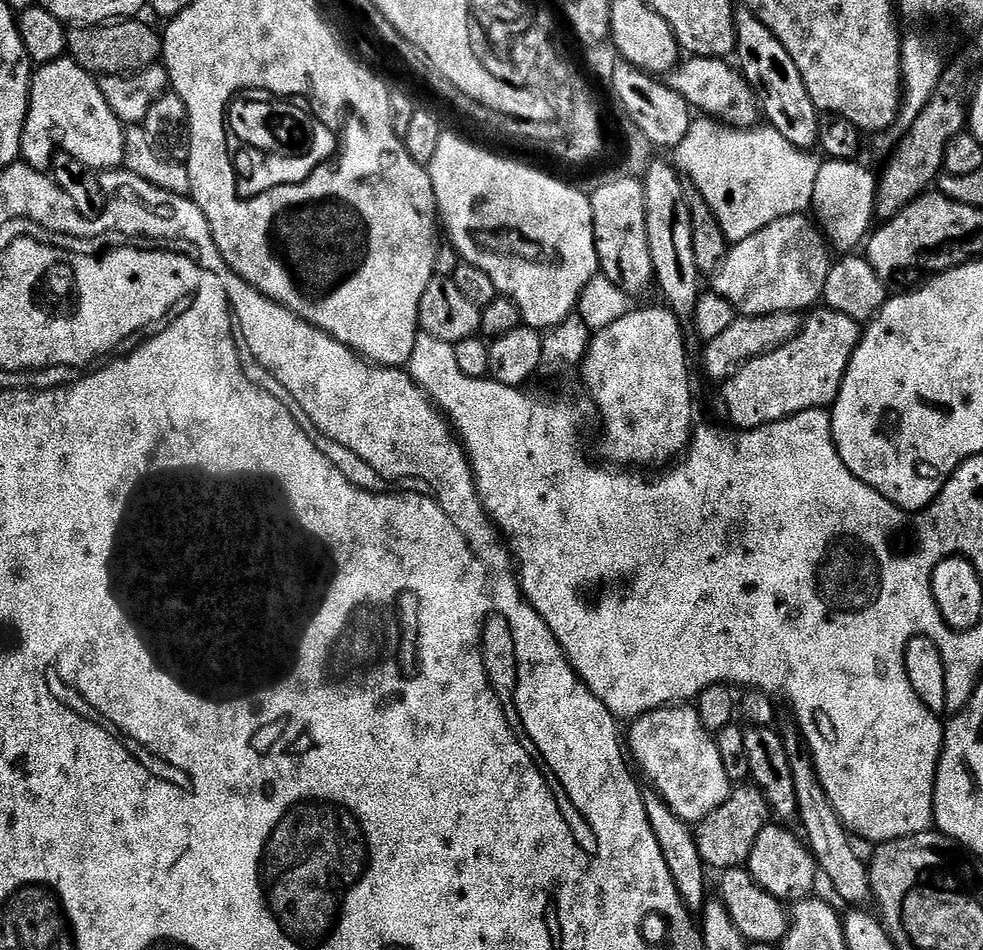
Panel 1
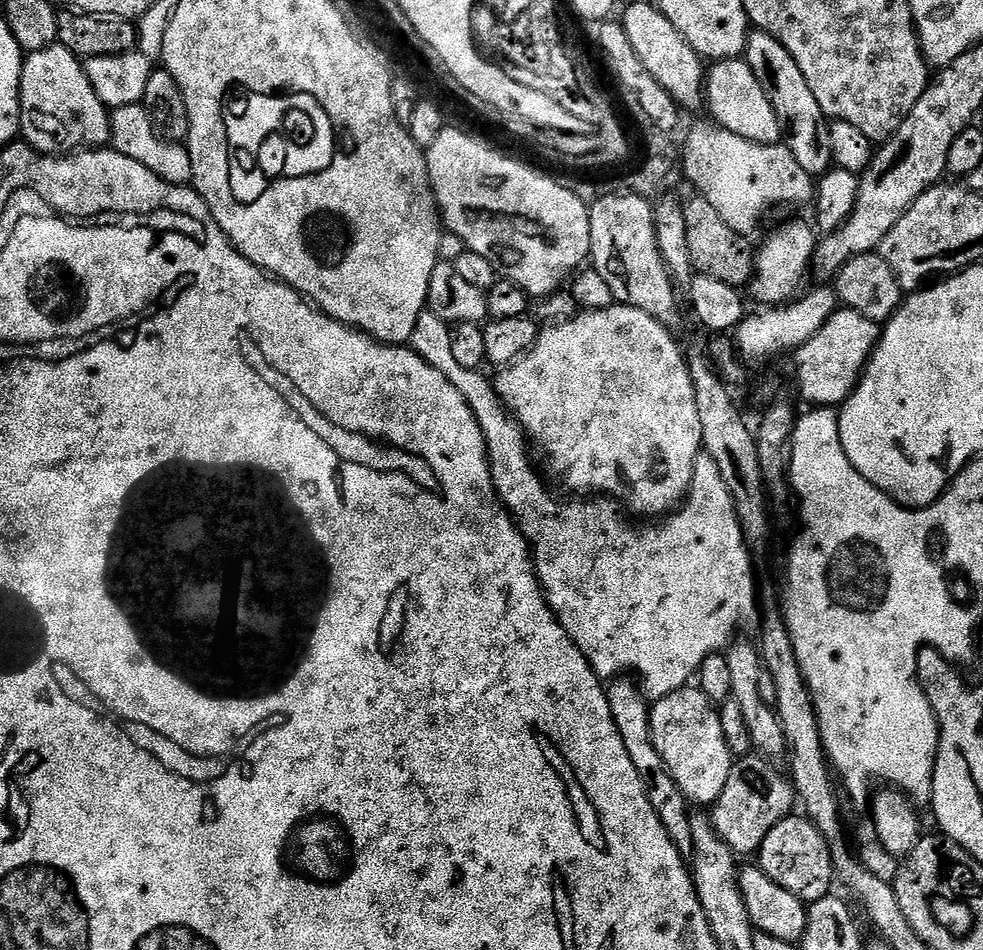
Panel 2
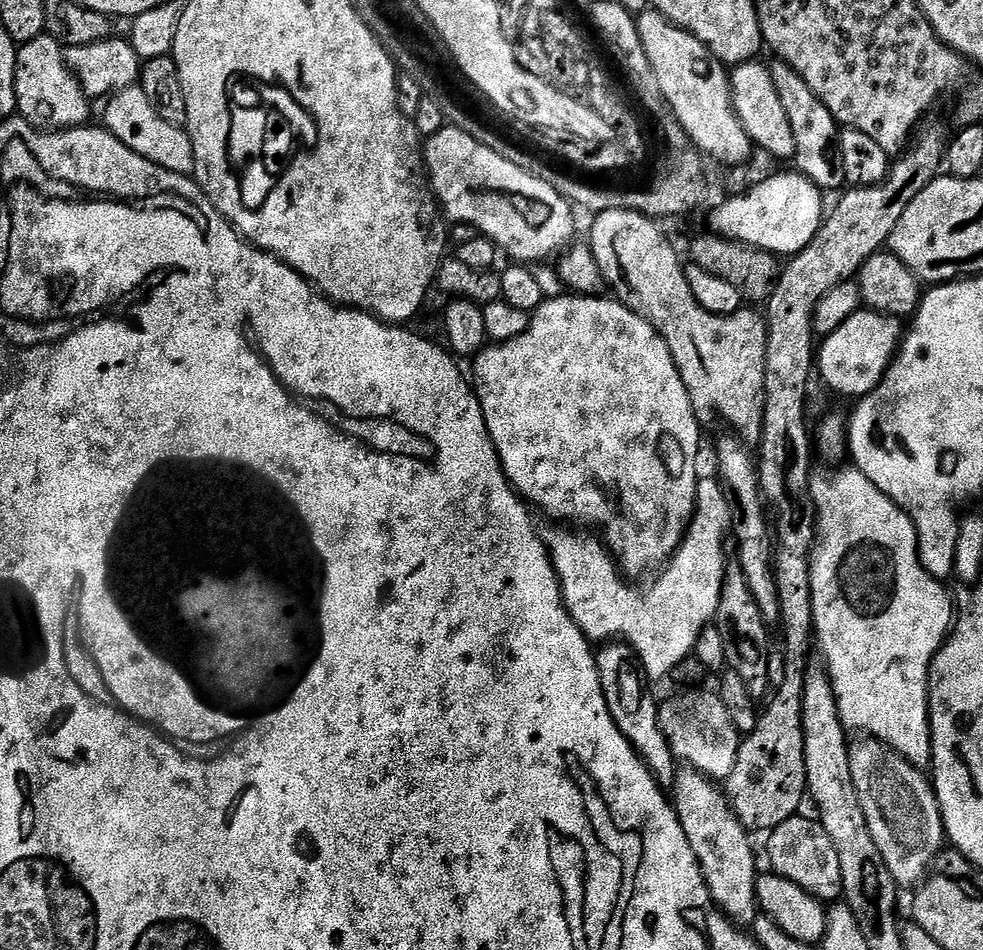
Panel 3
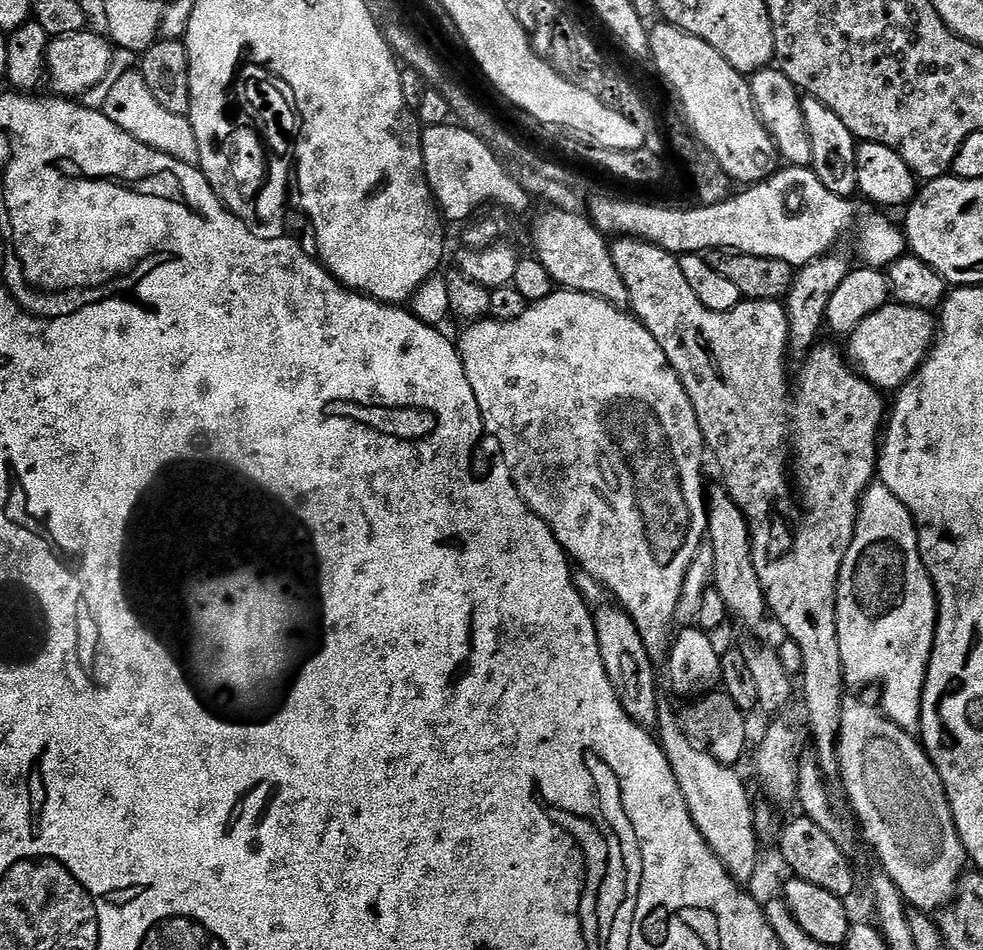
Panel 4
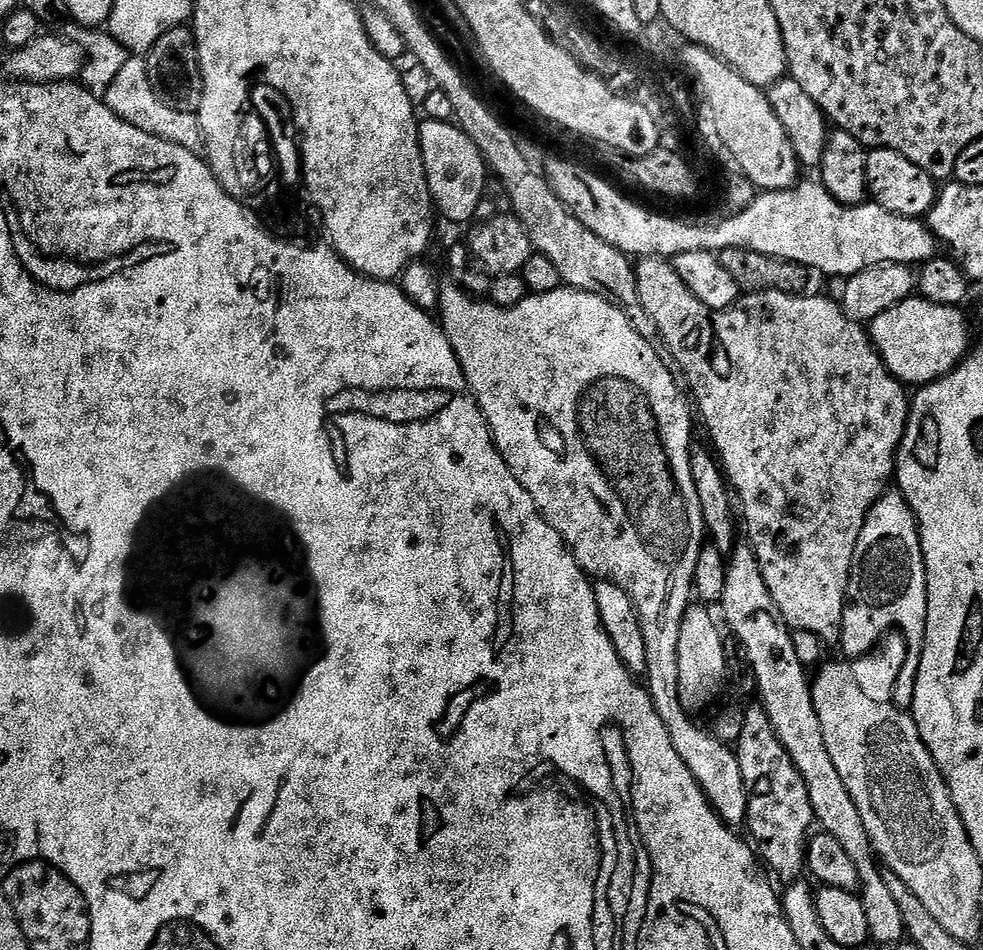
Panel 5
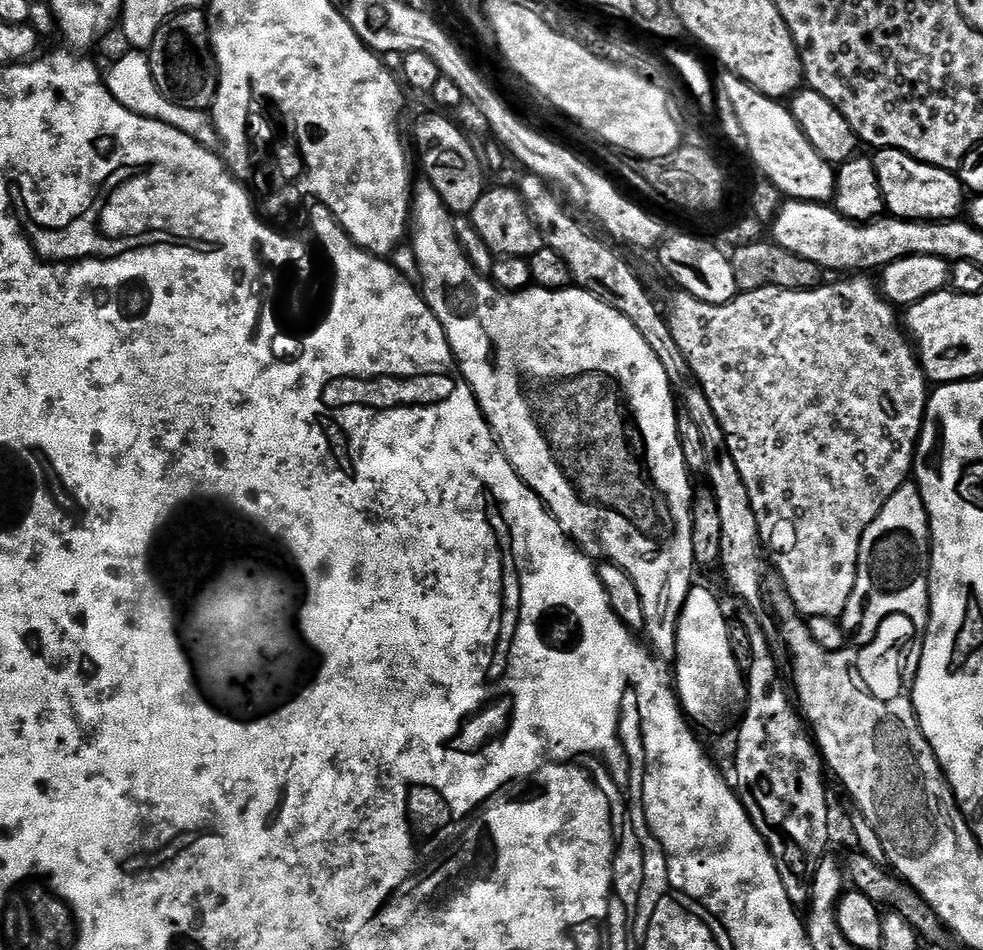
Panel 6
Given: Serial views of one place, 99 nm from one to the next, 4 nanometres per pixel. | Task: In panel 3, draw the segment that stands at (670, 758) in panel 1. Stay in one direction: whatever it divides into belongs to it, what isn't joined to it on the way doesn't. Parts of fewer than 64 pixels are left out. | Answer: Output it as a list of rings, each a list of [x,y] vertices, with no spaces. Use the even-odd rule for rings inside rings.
[[[680,690],[677,696],[660,704],[660,729],[666,734],[666,742],[672,747],[672,755],[677,761],[698,769],[712,780],[724,782],[734,770],[742,735],[735,728],[719,691],[696,691],[700,690]]]

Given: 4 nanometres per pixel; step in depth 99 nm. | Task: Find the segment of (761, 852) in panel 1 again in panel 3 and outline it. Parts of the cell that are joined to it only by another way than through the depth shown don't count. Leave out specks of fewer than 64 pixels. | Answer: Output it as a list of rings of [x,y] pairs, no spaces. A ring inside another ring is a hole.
[[[804,815],[792,816],[788,821],[782,822],[777,828],[767,833],[771,871],[777,876],[802,886],[802,890],[806,890],[814,898],[825,902],[839,901],[844,894],[842,862],[838,862],[834,842],[830,834],[826,834],[826,830],[820,825],[819,819]]]

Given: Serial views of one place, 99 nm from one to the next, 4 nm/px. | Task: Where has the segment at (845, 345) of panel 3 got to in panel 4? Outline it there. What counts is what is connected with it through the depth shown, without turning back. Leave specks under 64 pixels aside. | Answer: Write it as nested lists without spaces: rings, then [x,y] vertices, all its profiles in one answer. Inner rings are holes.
[[[889,302],[874,310],[870,318],[862,318],[862,322],[858,322],[851,336],[847,337],[846,356],[851,367],[865,380],[881,392],[892,394],[920,371],[920,365],[927,358],[937,331],[938,320],[931,311]]]

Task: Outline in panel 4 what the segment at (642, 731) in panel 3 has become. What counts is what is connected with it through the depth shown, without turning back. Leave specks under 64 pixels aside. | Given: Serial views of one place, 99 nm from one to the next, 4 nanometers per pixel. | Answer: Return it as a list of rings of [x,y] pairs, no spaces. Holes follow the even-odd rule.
[[[619,606],[611,607],[595,613],[602,666],[606,666],[606,674],[618,694],[622,710],[626,710],[626,714],[636,724],[641,724],[643,728],[649,730],[655,729],[658,709],[661,706],[661,701],[656,700],[657,665],[646,650],[646,642],[642,642],[642,634],[638,634],[638,626],[634,626],[628,613]]]

